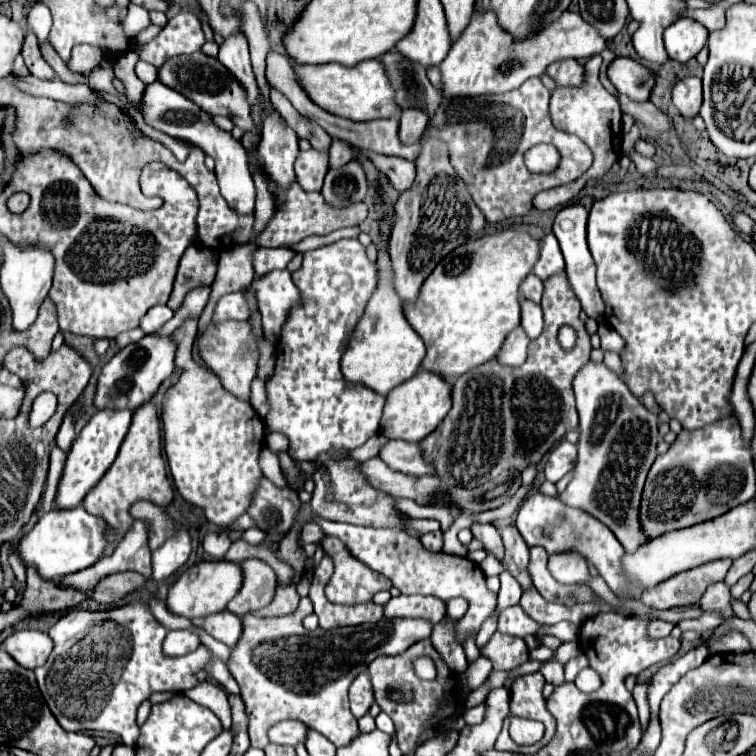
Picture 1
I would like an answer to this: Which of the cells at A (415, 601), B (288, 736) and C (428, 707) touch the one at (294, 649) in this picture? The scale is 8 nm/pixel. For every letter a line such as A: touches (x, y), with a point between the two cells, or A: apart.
A: touches (410, 617)
B: touches (282, 720)
C: touches (397, 653)

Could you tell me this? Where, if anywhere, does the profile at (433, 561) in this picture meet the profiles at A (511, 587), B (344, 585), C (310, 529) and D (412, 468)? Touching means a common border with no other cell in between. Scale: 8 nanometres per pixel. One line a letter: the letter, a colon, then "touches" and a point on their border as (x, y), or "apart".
A: touches (496, 601)
B: touches (360, 560)
C: touches (317, 526)
D: apart

